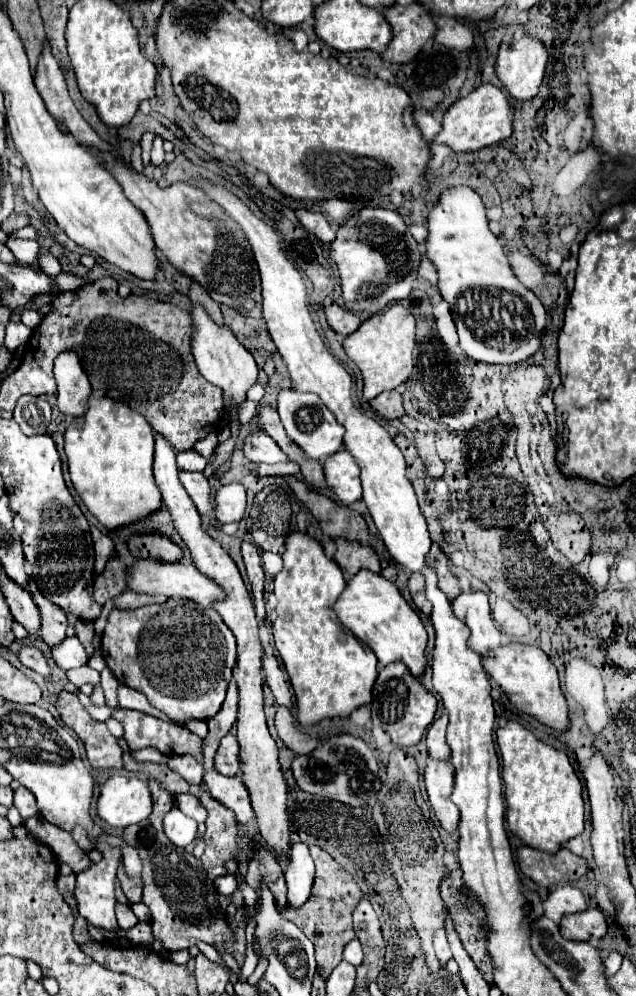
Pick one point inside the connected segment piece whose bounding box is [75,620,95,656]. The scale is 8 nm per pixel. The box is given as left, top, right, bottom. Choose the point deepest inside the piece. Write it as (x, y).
(84, 631)

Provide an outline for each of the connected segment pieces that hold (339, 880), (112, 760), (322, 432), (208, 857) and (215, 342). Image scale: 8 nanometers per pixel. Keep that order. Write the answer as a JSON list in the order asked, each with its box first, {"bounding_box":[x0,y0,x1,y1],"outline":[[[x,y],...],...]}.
[{"bounding_box":[283,846,363,980],"outline":[[[309,846],[309,854],[317,866],[317,878],[313,884],[313,892],[303,906],[299,908],[287,906],[283,910],[283,916],[291,920],[293,924],[297,924],[303,930],[303,934],[315,944],[319,974],[323,976],[323,980],[327,980],[331,970],[341,962],[345,944],[351,938],[355,938],[355,932],[351,926],[351,912],[353,912],[353,906],[359,902],[359,896],[363,896],[363,892],[359,890],[351,874],[339,862],[335,862],[325,850],[321,850],[319,846]]]},{"bounding_box":[57,692,121,770],"outline":[[[61,692],[57,700],[57,712],[63,718],[63,722],[73,728],[79,736],[79,740],[85,744],[87,758],[93,768],[111,770],[121,768],[121,748],[107,730],[105,722],[97,722],[89,716],[85,706],[79,702],[79,698],[71,692]]]},{"bounding_box":[277,390,345,462],"outline":[[[281,390],[279,398],[277,398],[277,412],[281,416],[281,422],[283,422],[289,438],[295,440],[295,444],[299,444],[301,450],[309,458],[323,462],[327,456],[345,450],[345,446],[343,446],[345,428],[341,424],[337,424],[335,416],[325,408],[325,404],[319,400],[319,396],[297,392],[297,390]]]},{"bounding_box":[199,788,239,876],"outline":[[[205,788],[205,800],[199,800],[205,810],[209,812],[205,824],[207,824],[207,848],[203,854],[203,868],[207,868],[213,876],[225,876],[227,868],[225,862],[233,860],[239,848],[237,842],[237,818],[235,814],[223,806],[219,800],[211,798],[209,790]]]},{"bounding_box":[189,304,257,418],"outline":[[[191,304],[189,314],[191,314],[191,328],[193,328],[191,352],[195,358],[195,364],[197,364],[199,372],[205,376],[205,380],[223,388],[223,394],[225,394],[225,414],[223,416],[227,418],[231,404],[239,406],[245,400],[245,392],[257,382],[257,364],[255,364],[253,356],[239,344],[239,340],[231,332],[231,328],[217,324],[207,314],[203,304]]]}]

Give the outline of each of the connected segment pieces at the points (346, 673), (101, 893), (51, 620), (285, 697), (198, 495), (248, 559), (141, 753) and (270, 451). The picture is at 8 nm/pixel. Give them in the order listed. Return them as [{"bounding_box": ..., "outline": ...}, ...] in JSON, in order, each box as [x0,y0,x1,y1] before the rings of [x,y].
[{"bounding_box":[273,530,377,726],"outline":[[[295,530],[285,540],[283,570],[275,576],[277,620],[273,622],[275,648],[289,674],[295,698],[297,720],[301,726],[315,724],[323,718],[349,716],[361,704],[371,702],[371,690],[377,678],[377,658],[363,642],[339,640],[343,634],[341,622],[335,622],[331,608],[345,590],[343,572],[335,560],[327,558],[323,546]]]},{"bounding_box":[75,842,123,928],"outline":[[[99,842],[97,850],[103,856],[101,862],[97,862],[91,868],[77,874],[77,884],[75,884],[75,900],[79,902],[77,910],[89,924],[97,924],[101,928],[115,928],[117,926],[117,918],[115,918],[115,904],[117,904],[115,882],[117,882],[117,870],[119,870],[121,860],[123,860],[123,852],[121,852],[119,846],[111,846],[107,842]]]},{"bounding_box":[29,582,67,648],"outline":[[[29,582],[29,592],[33,592],[35,602],[39,604],[39,610],[43,614],[43,628],[41,628],[41,638],[45,640],[47,646],[55,648],[59,646],[65,638],[67,638],[67,616],[61,608],[55,608],[55,604],[51,604],[47,598],[43,598],[37,588],[35,582]]]},{"bounding_box":[263,656,293,708],"outline":[[[263,656],[263,668],[265,668],[265,680],[277,700],[277,704],[283,704],[287,708],[293,708],[293,702],[291,702],[291,690],[285,682],[285,676],[279,668],[279,662],[275,656]]]},{"bounding_box":[179,472,221,528],"outline":[[[179,472],[181,484],[185,486],[187,494],[195,502],[197,510],[211,518],[211,522],[221,528],[221,522],[215,518],[215,502],[211,498],[211,488],[207,482],[207,476],[203,472]]]},{"bounding_box":[241,542,265,622],"outline":[[[243,542],[241,546],[243,550],[243,560],[245,560],[245,568],[247,568],[247,576],[251,582],[251,592],[253,592],[253,602],[255,602],[255,614],[257,620],[263,622],[265,620],[265,606],[263,606],[263,566],[261,566],[261,554],[259,548],[255,544]]]},{"bounding_box":[131,747,169,764],"outline":[[[149,747],[138,751],[131,751],[131,755],[139,762],[155,762],[159,764],[166,764],[169,756],[161,753],[156,748]]]},{"bounding_box":[243,432,287,464],"outline":[[[265,432],[251,434],[245,444],[243,452],[251,462],[263,462],[263,464],[279,464],[287,462],[287,454],[281,452],[281,448],[275,444],[273,438],[269,438]]]}]

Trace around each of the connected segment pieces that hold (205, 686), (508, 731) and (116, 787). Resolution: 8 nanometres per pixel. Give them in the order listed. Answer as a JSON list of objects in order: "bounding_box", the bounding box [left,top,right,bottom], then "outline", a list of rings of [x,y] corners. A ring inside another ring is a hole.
[{"bounding_box":[101,598,237,720],"outline":[[[169,598],[163,604],[149,604],[137,610],[113,610],[101,638],[101,654],[121,684],[143,692],[149,704],[165,712],[171,720],[209,720],[225,700],[225,690],[237,660],[235,636],[223,624],[213,608],[199,608],[199,604],[183,598]]]},{"bounding_box":[495,720,583,852],"outline":[[[515,720],[497,728],[495,734],[503,760],[509,830],[531,848],[557,852],[567,840],[583,832],[581,782],[569,764],[567,754],[537,740]]]},{"bounding_box":[97,776,151,826],"outline":[[[111,776],[99,794],[97,814],[109,826],[129,826],[151,814],[151,792],[147,782],[137,776]],[[133,806],[133,810],[121,810]]]}]

